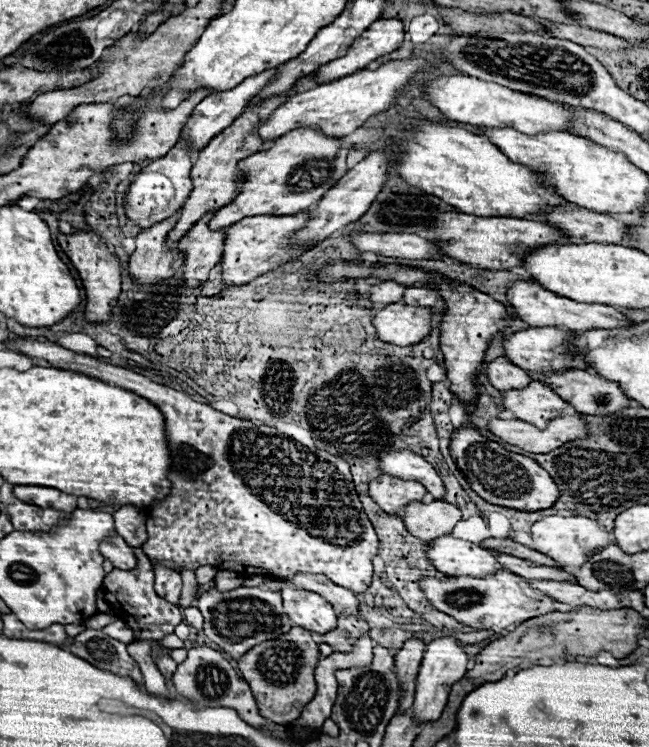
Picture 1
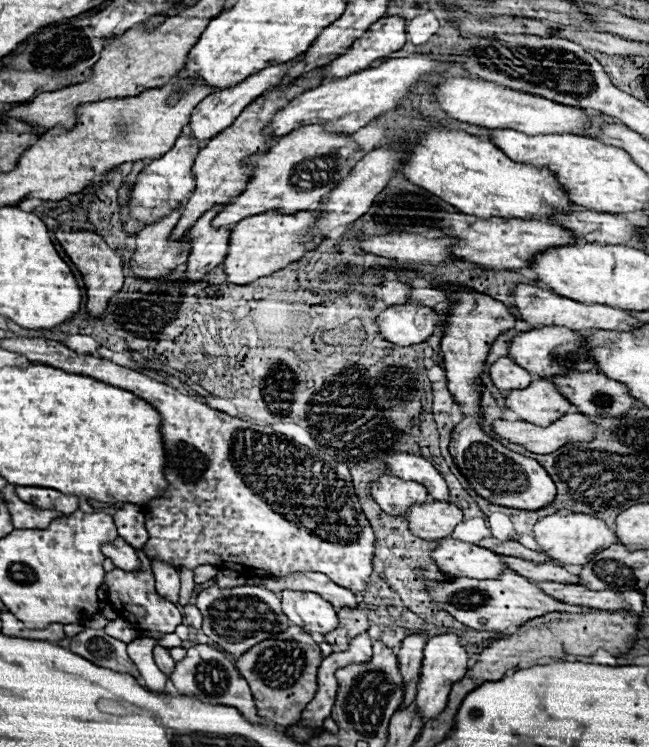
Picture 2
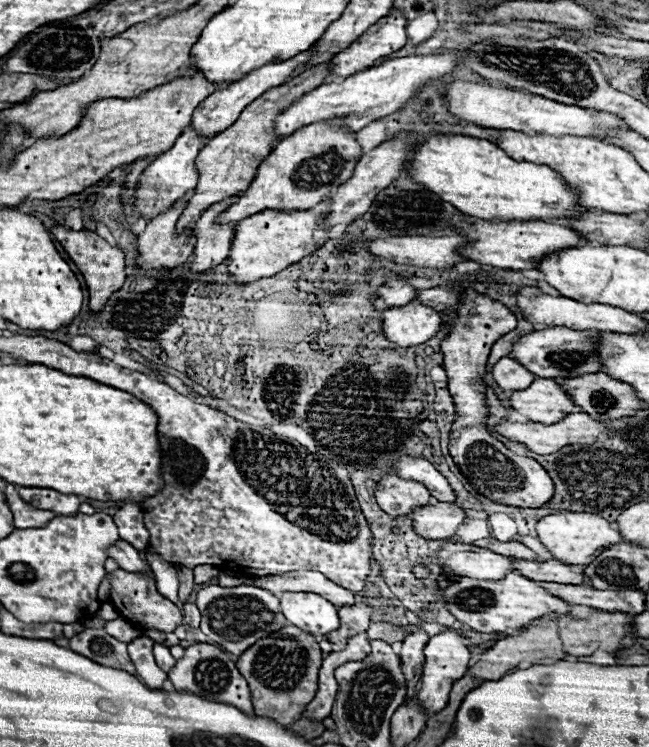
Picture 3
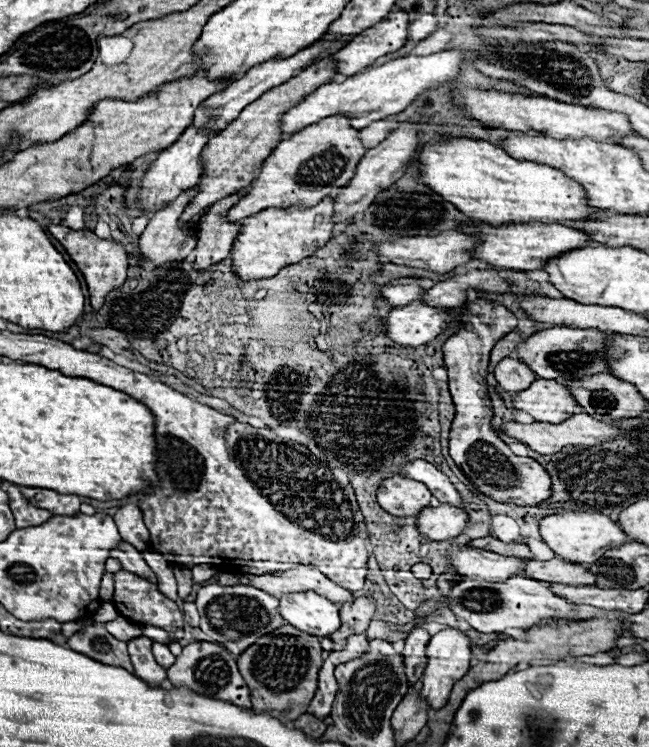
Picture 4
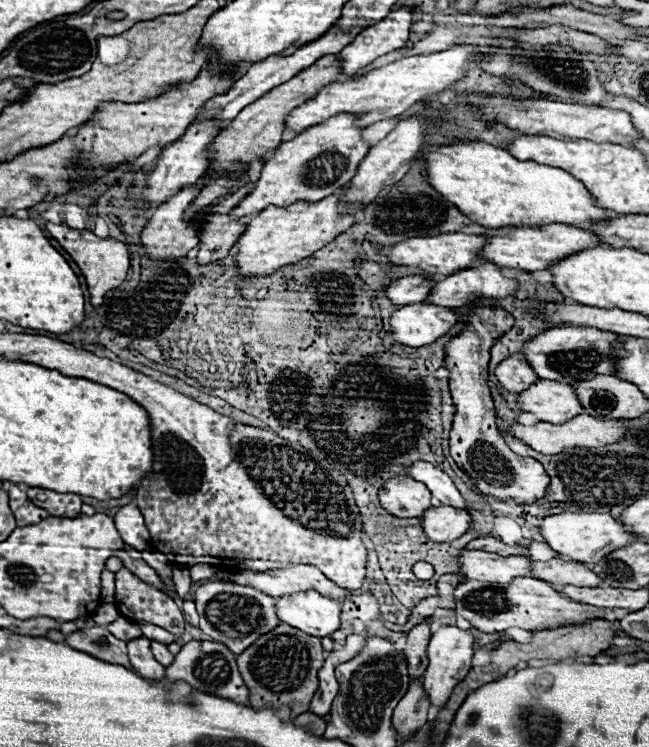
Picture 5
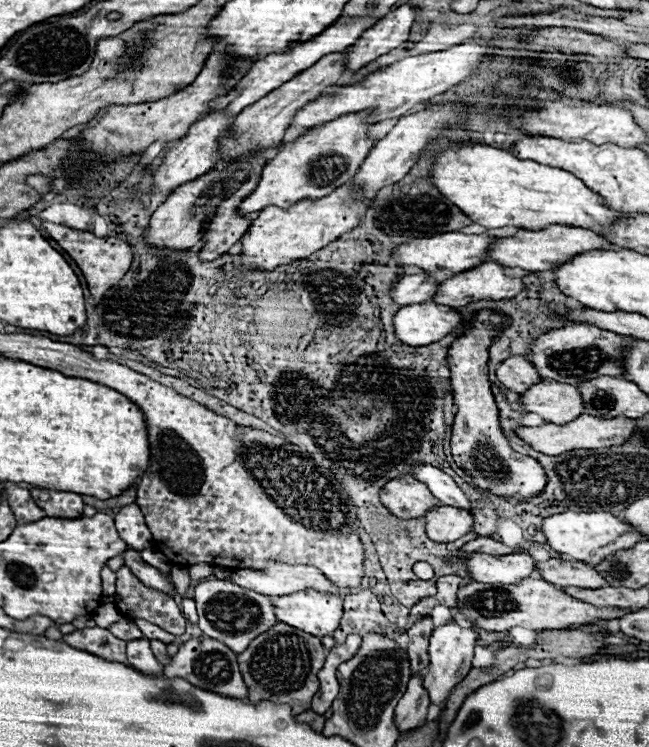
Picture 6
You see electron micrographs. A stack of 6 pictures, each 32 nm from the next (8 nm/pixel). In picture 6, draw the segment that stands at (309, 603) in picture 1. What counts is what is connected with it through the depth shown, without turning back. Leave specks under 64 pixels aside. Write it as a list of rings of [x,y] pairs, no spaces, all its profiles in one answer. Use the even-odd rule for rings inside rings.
[[[300,590],[270,598],[278,622],[286,622],[314,636],[332,634],[342,618],[342,598],[318,590]]]

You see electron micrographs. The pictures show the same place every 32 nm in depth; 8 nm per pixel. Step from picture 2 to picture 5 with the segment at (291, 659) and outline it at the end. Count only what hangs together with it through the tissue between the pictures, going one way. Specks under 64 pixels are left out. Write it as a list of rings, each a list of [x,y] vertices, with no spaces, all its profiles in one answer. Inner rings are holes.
[[[280,624],[278,628],[260,636],[238,656],[238,668],[250,690],[250,704],[254,708],[260,708],[262,704],[288,704],[292,708],[290,716],[296,718],[298,714],[308,710],[310,700],[318,690],[316,674],[322,668],[322,660],[324,648],[320,644],[320,638],[310,636],[294,626]]]

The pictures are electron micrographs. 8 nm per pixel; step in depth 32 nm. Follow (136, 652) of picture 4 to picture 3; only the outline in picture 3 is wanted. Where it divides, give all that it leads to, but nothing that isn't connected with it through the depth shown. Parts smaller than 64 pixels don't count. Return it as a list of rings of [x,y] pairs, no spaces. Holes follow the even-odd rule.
[[[142,636],[128,643],[127,651],[136,666],[138,676],[144,680],[144,684],[148,684],[154,690],[160,690],[166,680],[166,672],[156,666],[154,656],[152,656],[152,646],[154,646],[154,640]]]

